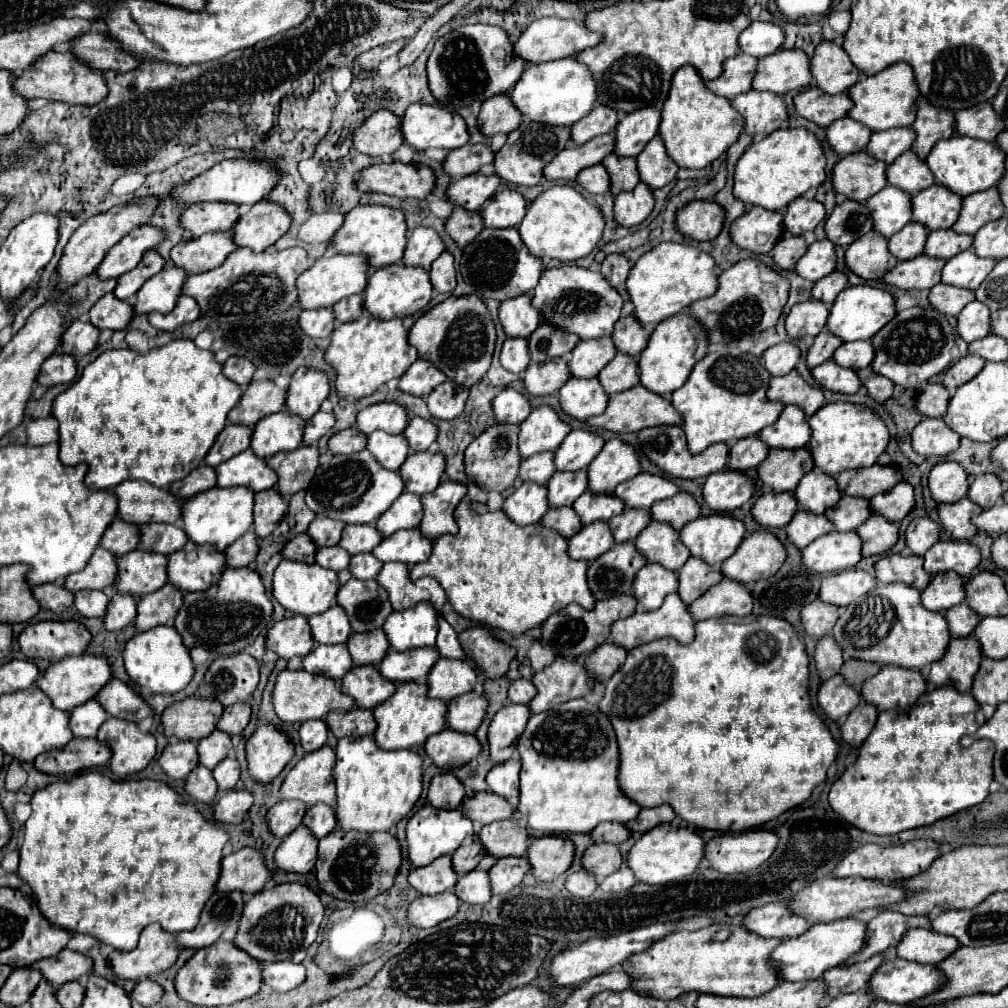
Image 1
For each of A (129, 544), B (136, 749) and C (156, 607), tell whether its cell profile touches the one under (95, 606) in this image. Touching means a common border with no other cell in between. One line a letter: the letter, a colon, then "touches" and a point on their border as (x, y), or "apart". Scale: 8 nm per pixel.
A: apart
B: apart
C: apart

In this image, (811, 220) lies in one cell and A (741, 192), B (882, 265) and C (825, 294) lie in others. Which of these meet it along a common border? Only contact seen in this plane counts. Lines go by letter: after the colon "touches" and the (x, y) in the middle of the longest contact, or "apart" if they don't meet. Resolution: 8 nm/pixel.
A: touches (792, 202)
B: apart
C: apart

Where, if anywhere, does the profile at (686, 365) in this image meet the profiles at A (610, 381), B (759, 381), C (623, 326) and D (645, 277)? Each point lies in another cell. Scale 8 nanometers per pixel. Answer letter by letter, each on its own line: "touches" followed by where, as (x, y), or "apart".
A: touches (638, 369)
B: touches (688, 376)
C: touches (646, 344)
D: touches (668, 318)

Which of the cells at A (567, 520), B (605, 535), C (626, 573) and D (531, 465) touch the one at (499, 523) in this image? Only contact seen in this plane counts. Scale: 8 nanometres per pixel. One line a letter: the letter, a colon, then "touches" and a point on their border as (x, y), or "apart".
A: touches (555, 530)
B: touches (572, 556)
C: touches (588, 584)
D: apart

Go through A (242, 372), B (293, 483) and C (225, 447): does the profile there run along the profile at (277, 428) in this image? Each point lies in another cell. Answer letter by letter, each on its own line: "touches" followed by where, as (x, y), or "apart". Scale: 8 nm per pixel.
A: apart
B: touches (284, 451)
C: touches (251, 437)

